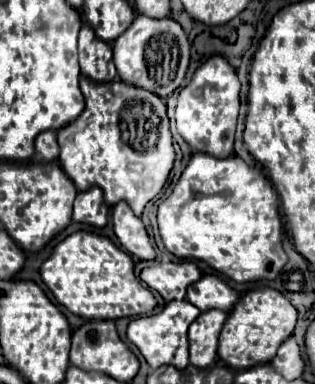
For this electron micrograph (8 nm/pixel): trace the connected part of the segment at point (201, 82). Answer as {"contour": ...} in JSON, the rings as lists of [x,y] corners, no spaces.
{"contour":[[[219,55],[207,59],[195,71],[191,83],[183,87],[175,109],[177,131],[195,153],[207,153],[221,159],[233,155],[233,137],[239,115],[239,87],[241,83],[235,69]]]}

